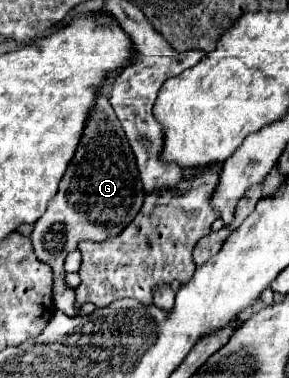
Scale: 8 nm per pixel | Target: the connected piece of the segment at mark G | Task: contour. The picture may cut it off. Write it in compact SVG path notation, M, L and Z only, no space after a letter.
M100 89L86 119L74 159L62 177L60 189L48 203L46 213L38 219L30 235L38 261L52 267L52 289L60 293L68 289L66 281L62 281L62 263L64 257L78 247L78 241L104 241L118 235L140 211L142 201L144 189L134 155L106 93Z

